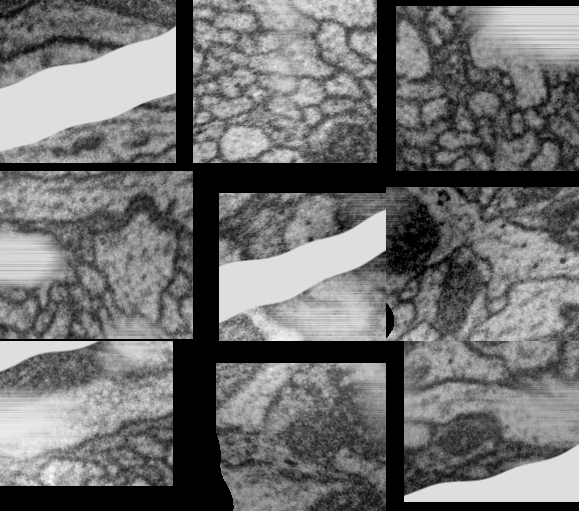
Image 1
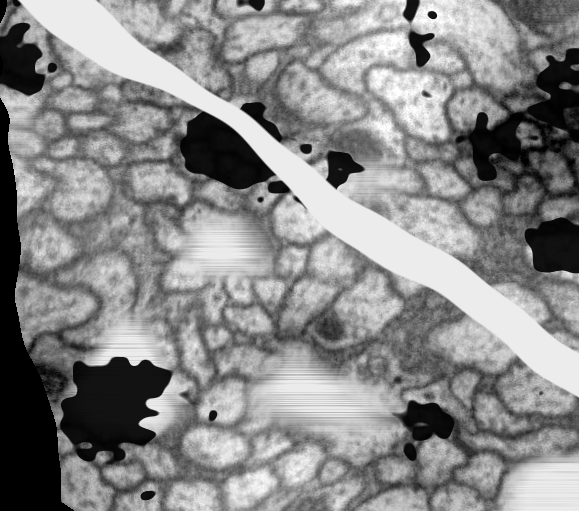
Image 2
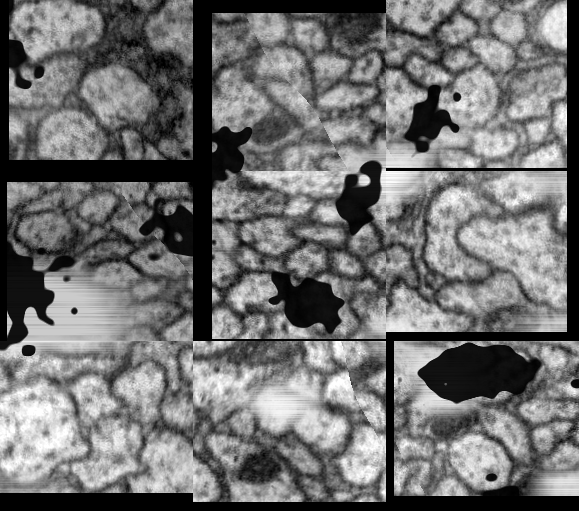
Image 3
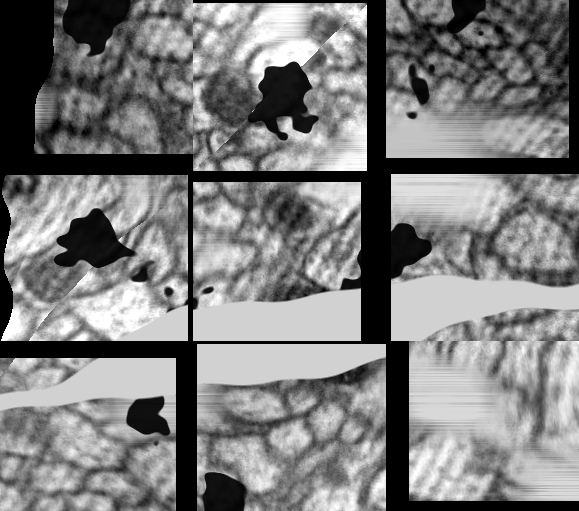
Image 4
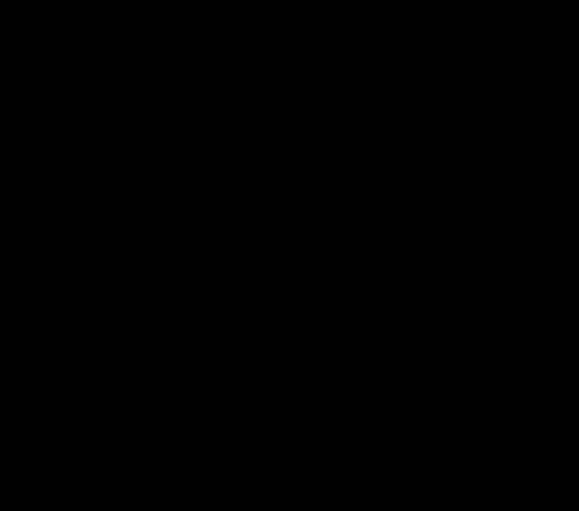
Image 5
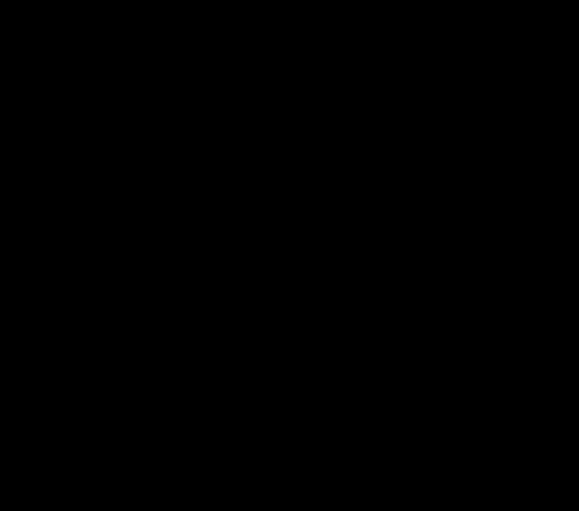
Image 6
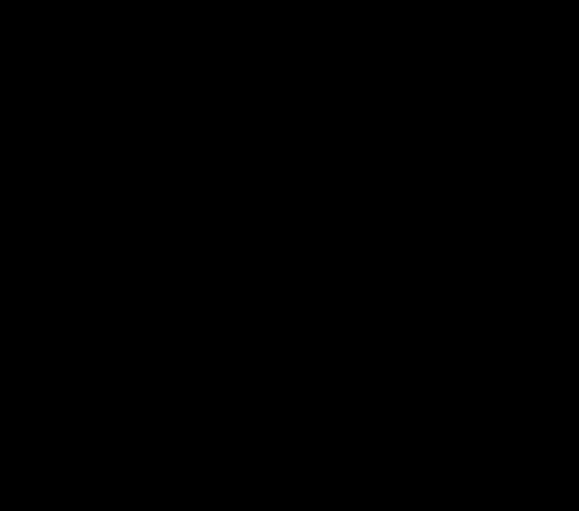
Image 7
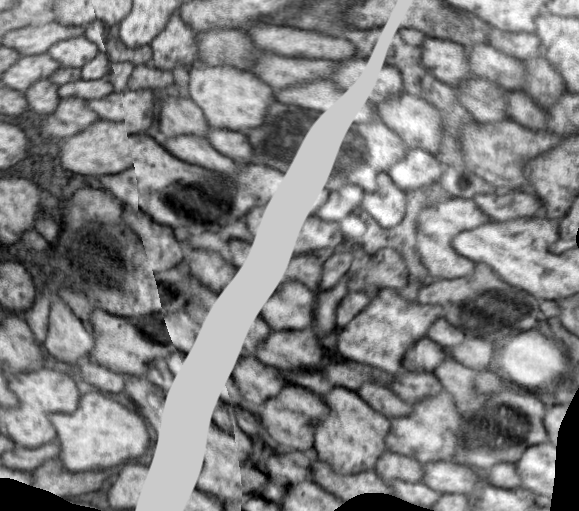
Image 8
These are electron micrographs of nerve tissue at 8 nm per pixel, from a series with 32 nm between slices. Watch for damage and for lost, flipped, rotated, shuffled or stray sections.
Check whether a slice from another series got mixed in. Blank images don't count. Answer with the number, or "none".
1

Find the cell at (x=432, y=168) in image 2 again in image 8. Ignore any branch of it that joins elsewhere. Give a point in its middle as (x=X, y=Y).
(x=116, y=107)

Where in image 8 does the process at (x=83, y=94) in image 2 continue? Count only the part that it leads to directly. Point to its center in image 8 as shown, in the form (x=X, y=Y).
(x=520, y=46)

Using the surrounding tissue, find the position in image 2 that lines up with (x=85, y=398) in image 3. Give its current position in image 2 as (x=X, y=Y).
(x=493, y=473)

